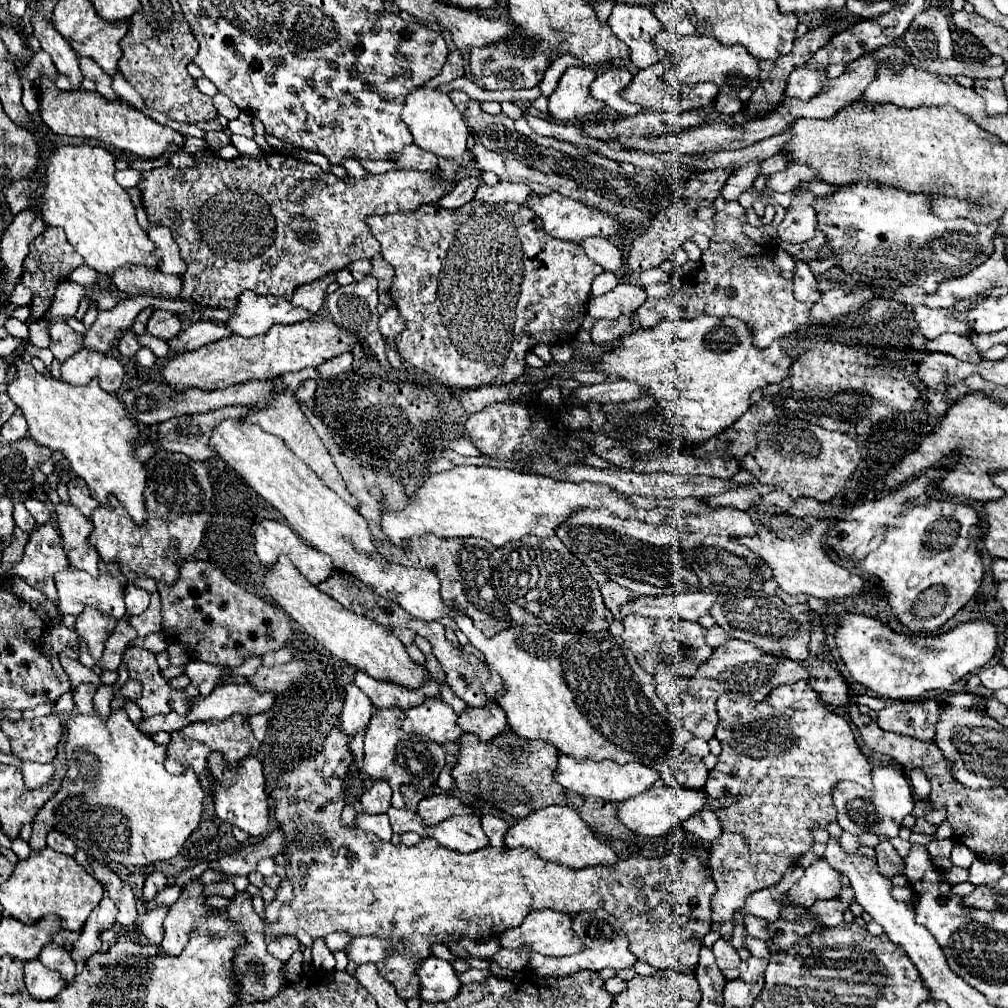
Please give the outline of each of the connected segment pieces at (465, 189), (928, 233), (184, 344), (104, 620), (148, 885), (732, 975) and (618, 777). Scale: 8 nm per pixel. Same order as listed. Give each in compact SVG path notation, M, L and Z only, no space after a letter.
M468 176L468 178L462 178L450 194L446 194L444 198L438 200L438 204L440 204L442 208L456 210L456 208L464 206L466 202L470 202L470 200L474 198L478 186L482 186L482 184L484 184L484 182L482 182L480 176Z
M854 182L854 184L848 184L848 186L840 186L836 192L828 194L828 196L818 196L814 200L814 210L816 210L816 222L818 222L818 230L826 236L828 240L828 246L832 248L830 250L830 258L836 260L836 266L842 268L848 276L852 278L858 278L858 276L866 276L866 278L874 278L874 280L880 280L882 274L888 274L890 278L898 280L902 286L918 286L922 288L924 292L934 292L936 290L936 284L942 282L942 280L948 280L948 278L958 278L958 276L964 276L968 274L970 270L974 270L976 266L980 266L988 254L992 252L992 240L996 238L996 226L980 226L968 218L954 218L954 220L942 220L942 218L936 218L932 214L932 208L930 208L930 198L926 198L924 194L906 194L906 192L900 192L896 188L888 190L888 186L876 186L874 182Z
M198 320L188 330L184 330L180 336L170 340L168 346L172 352L186 352L186 350L196 350L200 346L206 346L226 336L232 336L232 330L228 330L226 324Z
M92 606L84 608L84 612L76 618L74 624L74 628L82 634L84 642L88 644L94 660L100 660L104 652L104 642L114 631L115 626L114 618L108 618L108 614L100 614L100 610L94 610Z
M154 872L154 874L150 874L148 878L146 878L146 882L144 882L144 898L146 900L152 900L160 890L164 890L168 886L168 880L166 880L166 876L162 874L162 872Z
M718 940L712 946L712 952L716 956L716 964L718 964L720 972L724 974L724 978L728 982L736 980L738 978L738 966L740 966L740 956L738 956L736 948L732 948L732 944L726 940Z
M560 756L558 766L554 770L554 780L564 786L570 792L576 792L580 796L594 796L594 798L602 798L606 802L622 802L628 798L634 798L636 794L642 794L644 790L648 790L656 780L658 780L658 772L644 766L644 764L616 764L612 760L602 760L602 762L594 762L594 760L582 760L576 762L574 758L568 756Z

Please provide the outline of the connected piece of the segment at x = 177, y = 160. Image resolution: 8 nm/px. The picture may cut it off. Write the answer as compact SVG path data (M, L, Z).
M182 149L170 154L169 162L172 165L178 166L178 167L196 165L196 160L194 160L194 157L191 156L190 153L187 153Z

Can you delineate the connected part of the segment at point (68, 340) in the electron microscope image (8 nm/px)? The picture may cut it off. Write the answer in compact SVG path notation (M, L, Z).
M56 320L50 326L50 338L52 338L50 350L52 350L54 358L60 364L66 362L72 354L76 354L78 350L84 348L84 336L78 334L78 332L74 332L64 320Z

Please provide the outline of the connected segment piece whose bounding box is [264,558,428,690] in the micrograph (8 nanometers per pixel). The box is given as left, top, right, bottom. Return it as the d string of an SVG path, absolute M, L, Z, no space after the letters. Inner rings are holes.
M280 558L276 566L268 568L268 574L264 578L264 586L268 588L270 596L278 602L278 606L288 612L310 636L314 636L330 654L336 658L356 666L358 670L366 672L368 676L376 680L388 680L392 684L416 690L420 688L426 678L428 670L424 664L416 664L402 642L386 628L376 622L370 622L370 618L358 616L352 610L340 606L334 598L320 592L316 586L312 586L294 566L288 558Z

